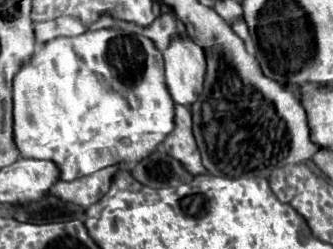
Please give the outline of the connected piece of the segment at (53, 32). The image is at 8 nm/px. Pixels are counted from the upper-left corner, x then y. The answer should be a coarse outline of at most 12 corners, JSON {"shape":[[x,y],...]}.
{"shape":[[73,17],[35,23],[37,45],[61,35],[81,35],[87,27]]}

